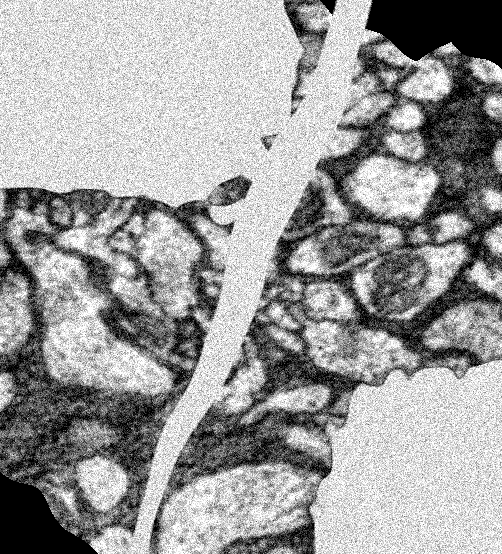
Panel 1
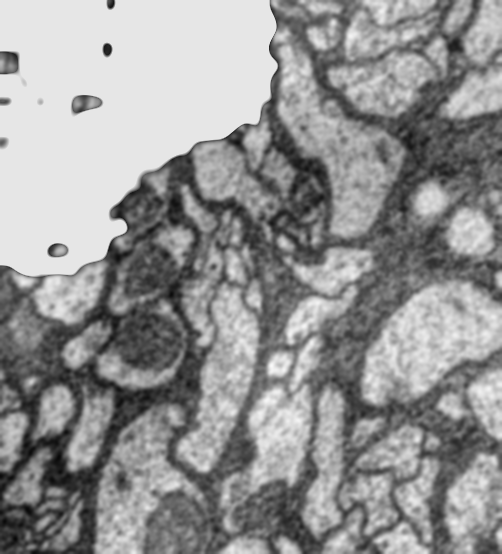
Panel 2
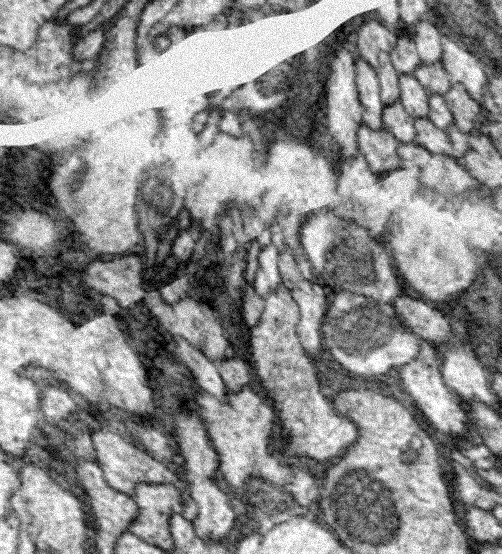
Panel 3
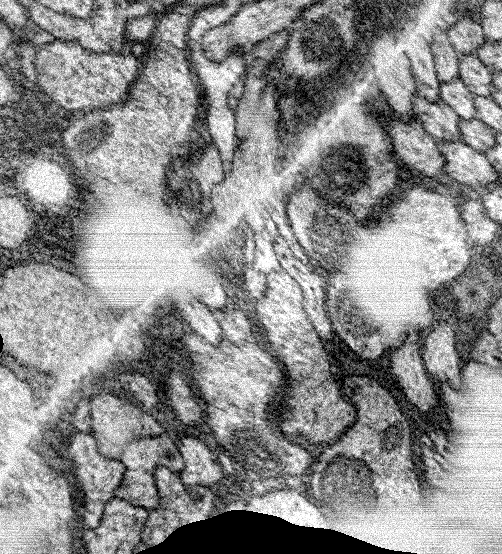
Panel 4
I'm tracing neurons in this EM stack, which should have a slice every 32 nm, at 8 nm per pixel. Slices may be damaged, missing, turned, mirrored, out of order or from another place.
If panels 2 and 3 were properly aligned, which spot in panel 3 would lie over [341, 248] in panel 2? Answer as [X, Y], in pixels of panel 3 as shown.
[125, 258]

